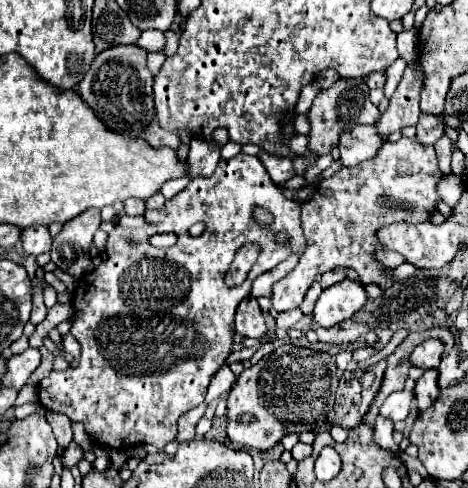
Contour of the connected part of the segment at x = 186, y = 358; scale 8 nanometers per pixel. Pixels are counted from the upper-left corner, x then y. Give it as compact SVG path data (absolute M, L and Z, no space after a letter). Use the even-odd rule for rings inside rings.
M242 152L230 160L220 160L210 178L194 178L180 194L166 200L160 210L146 210L144 220L146 224L142 228L112 230L106 242L106 262L94 270L96 276L92 272L78 280L78 288L72 298L74 324L70 330L82 346L78 364L64 372L54 370L38 384L38 402L46 410L66 414L72 422L80 422L92 442L116 450L132 444L152 444L162 450L176 438L178 418L204 402L212 376L234 352L234 314L238 304L250 296L252 282L290 254L302 254L306 248L300 228L300 204L284 196L282 186L272 182L270 174L256 156ZM254 206L264 206L274 214L276 232L284 232L288 238L286 246L274 240L276 232L272 228L262 228L252 220ZM194 222L206 224L206 232L202 236L192 238L188 234ZM162 230L172 230L178 236L178 242L168 250L154 248L148 242L150 236L160 234ZM246 242L260 244L262 254L258 256L258 262L250 270L246 282L236 288L228 288L224 284L224 274L228 272L236 250Z

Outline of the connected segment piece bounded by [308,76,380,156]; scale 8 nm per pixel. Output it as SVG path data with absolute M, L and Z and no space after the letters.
M360 76L360 78L338 78L328 90L322 90L308 116L310 116L310 122L312 122L312 130L310 130L310 150L318 152L320 156L322 154L328 154L334 144L338 144L338 138L340 134L346 130L346 128L352 128L352 126L358 126L358 124L374 124L378 118L380 118L380 112L378 108L370 102L368 98L368 86L366 86L366 76Z

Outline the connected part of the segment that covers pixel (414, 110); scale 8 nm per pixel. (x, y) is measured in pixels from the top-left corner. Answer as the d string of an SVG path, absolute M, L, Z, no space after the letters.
M410 62L402 82L398 84L394 96L390 98L388 110L382 114L378 126L378 132L382 138L388 138L388 134L402 130L406 126L414 126L420 116L420 90L424 88L424 74L420 74L420 62Z

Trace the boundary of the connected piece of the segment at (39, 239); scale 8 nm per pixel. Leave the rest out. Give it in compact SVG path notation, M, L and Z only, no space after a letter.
M28 226L22 228L22 248L26 254L42 254L50 252L52 246L52 236L48 232L48 226Z

